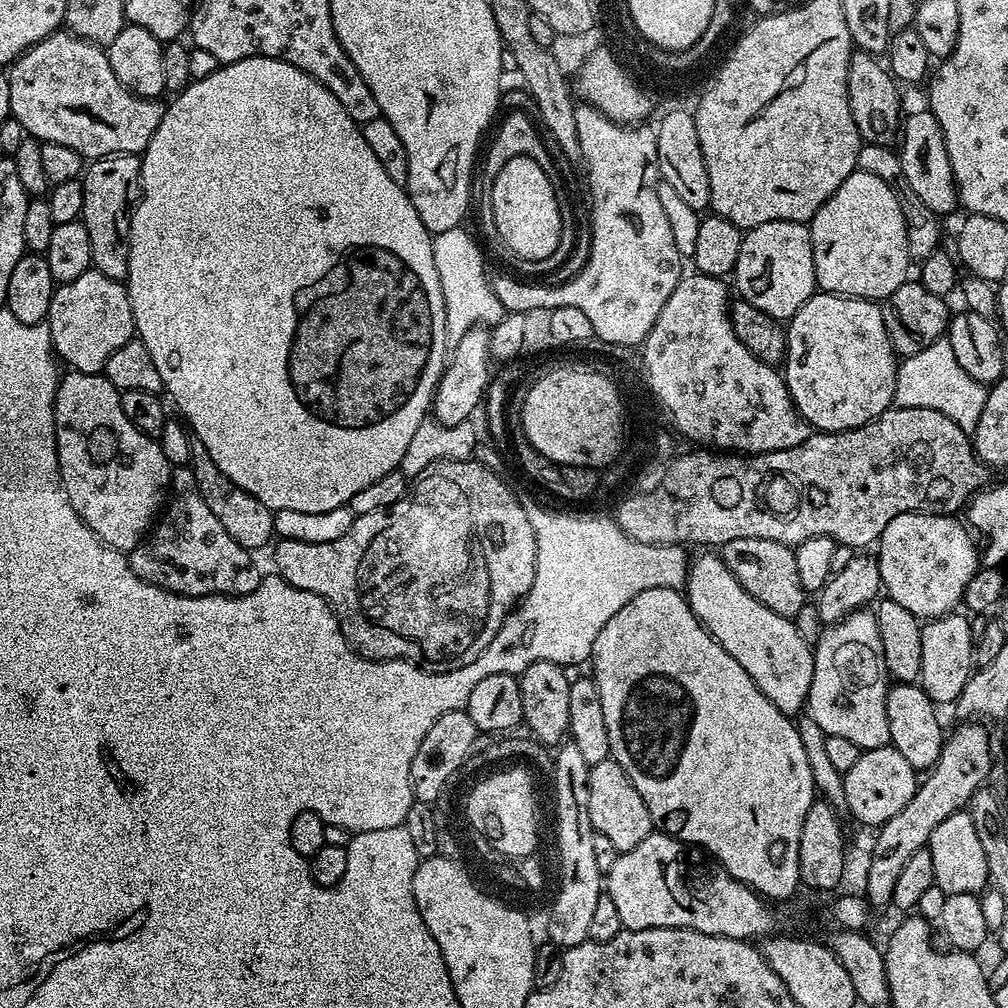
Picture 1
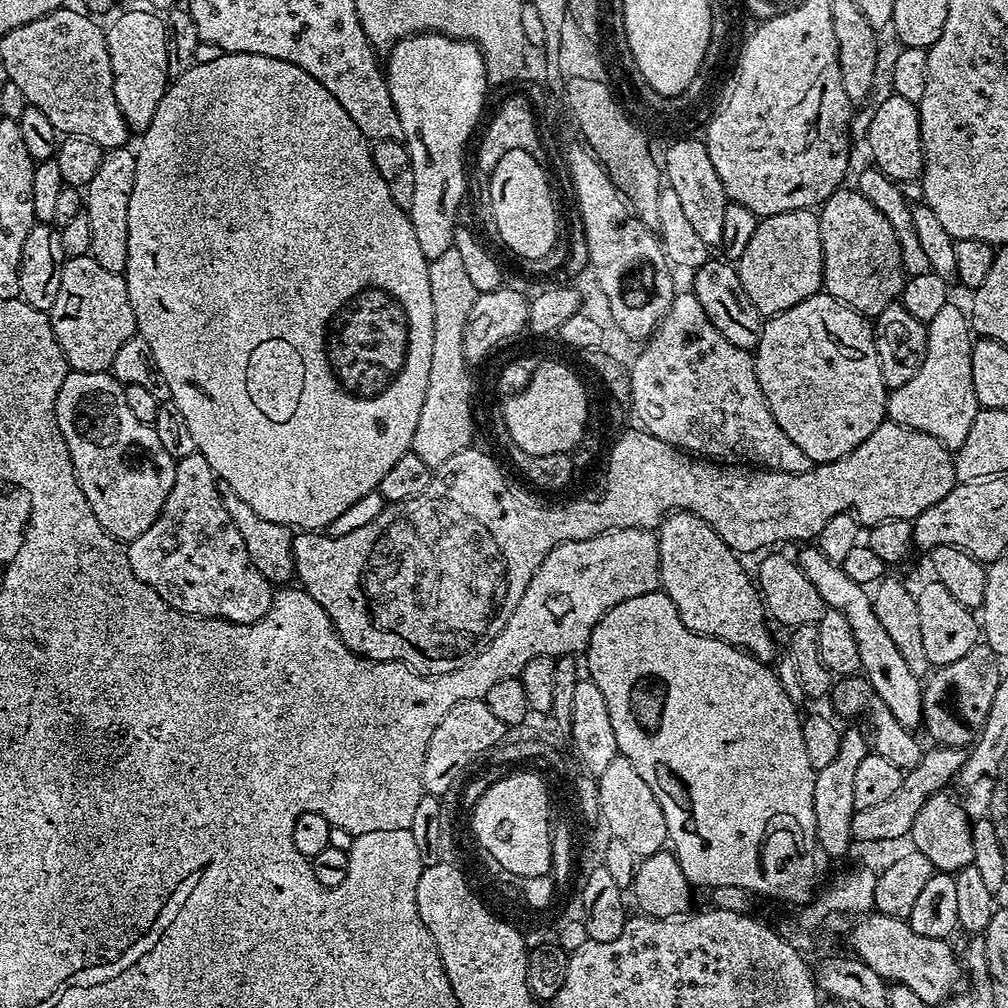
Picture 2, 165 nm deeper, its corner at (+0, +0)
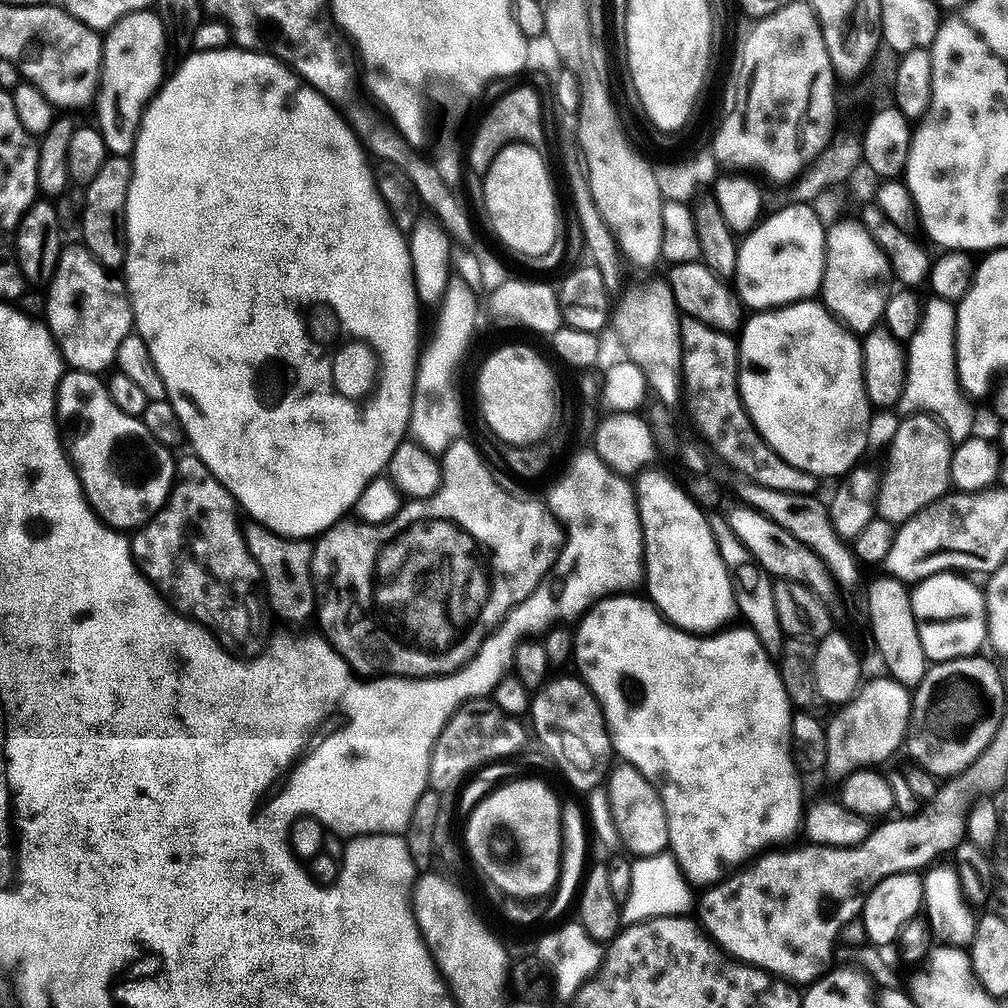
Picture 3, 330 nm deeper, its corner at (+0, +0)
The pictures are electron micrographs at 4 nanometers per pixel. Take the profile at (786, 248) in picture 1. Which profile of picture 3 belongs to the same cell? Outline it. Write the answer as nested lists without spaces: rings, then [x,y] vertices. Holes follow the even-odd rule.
[[[785,203],[777,212],[769,211],[760,223],[739,241],[737,247],[734,291],[748,310],[767,310],[795,304],[797,300],[815,297],[820,291],[824,273],[824,234],[826,227],[818,220],[811,204]]]

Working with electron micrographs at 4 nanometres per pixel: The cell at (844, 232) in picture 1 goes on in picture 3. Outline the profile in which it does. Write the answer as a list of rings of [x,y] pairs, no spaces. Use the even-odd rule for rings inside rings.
[[[841,218],[828,226],[824,234],[824,273],[820,283],[819,295],[822,303],[850,332],[863,334],[877,327],[884,319],[884,311],[890,295],[888,283],[893,283],[892,267],[886,254],[880,249],[875,235],[867,232],[856,220]]]

